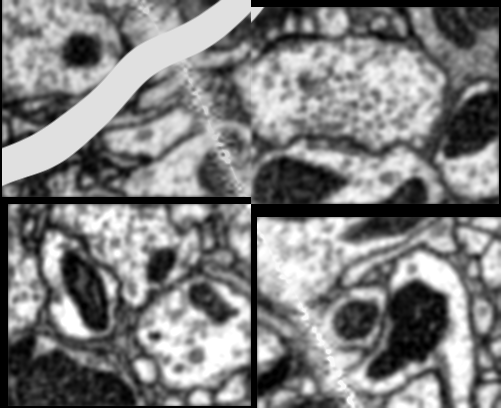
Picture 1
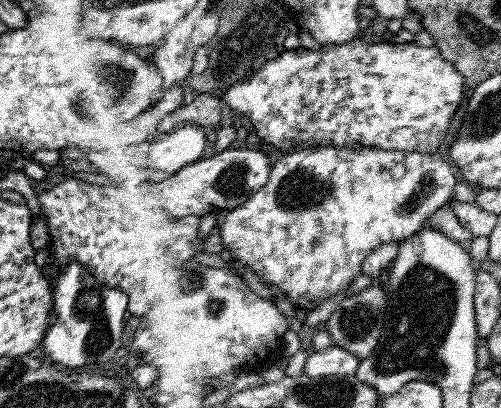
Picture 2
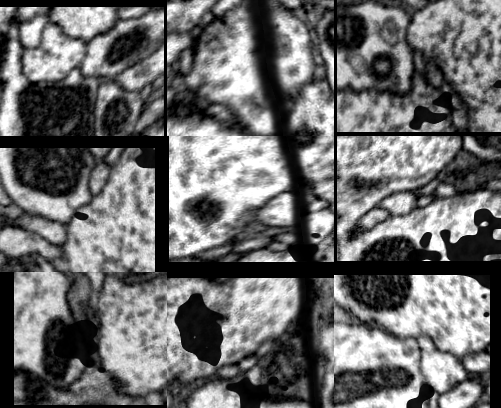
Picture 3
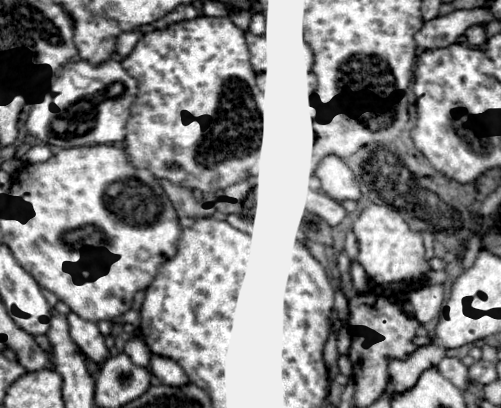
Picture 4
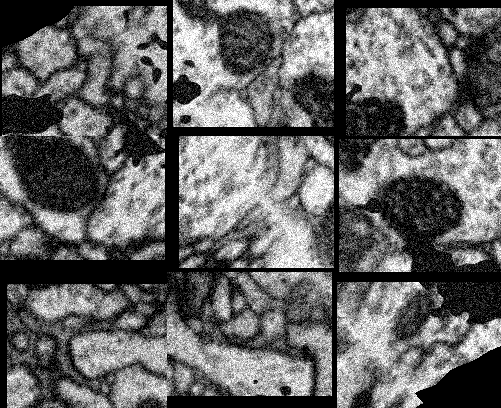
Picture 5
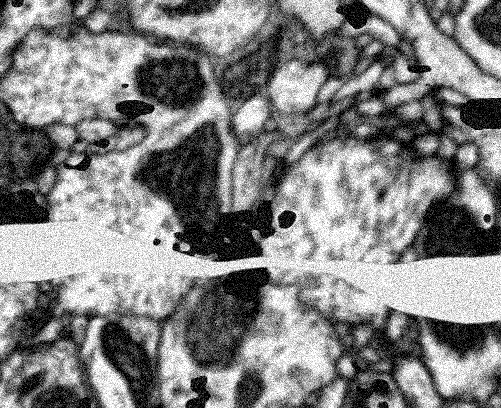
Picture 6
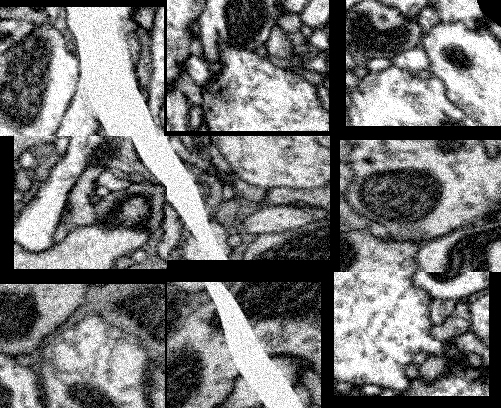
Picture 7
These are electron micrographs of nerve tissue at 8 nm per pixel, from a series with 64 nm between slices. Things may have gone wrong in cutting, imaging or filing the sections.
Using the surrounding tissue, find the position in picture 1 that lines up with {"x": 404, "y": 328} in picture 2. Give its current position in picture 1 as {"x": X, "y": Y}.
{"x": 401, "y": 332}

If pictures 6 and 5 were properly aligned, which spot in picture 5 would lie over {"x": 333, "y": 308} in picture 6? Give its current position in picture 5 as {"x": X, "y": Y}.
{"x": 179, "y": 110}

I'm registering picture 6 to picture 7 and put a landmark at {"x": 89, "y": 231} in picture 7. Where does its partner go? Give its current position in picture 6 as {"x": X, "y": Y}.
{"x": 340, "y": 23}

